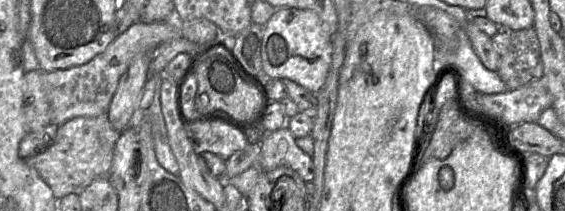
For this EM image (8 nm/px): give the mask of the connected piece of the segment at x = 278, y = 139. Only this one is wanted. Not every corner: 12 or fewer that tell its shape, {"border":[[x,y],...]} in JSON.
{"border":[[288,127],[264,132],[262,171],[287,166],[304,182],[315,176],[312,157]]}

